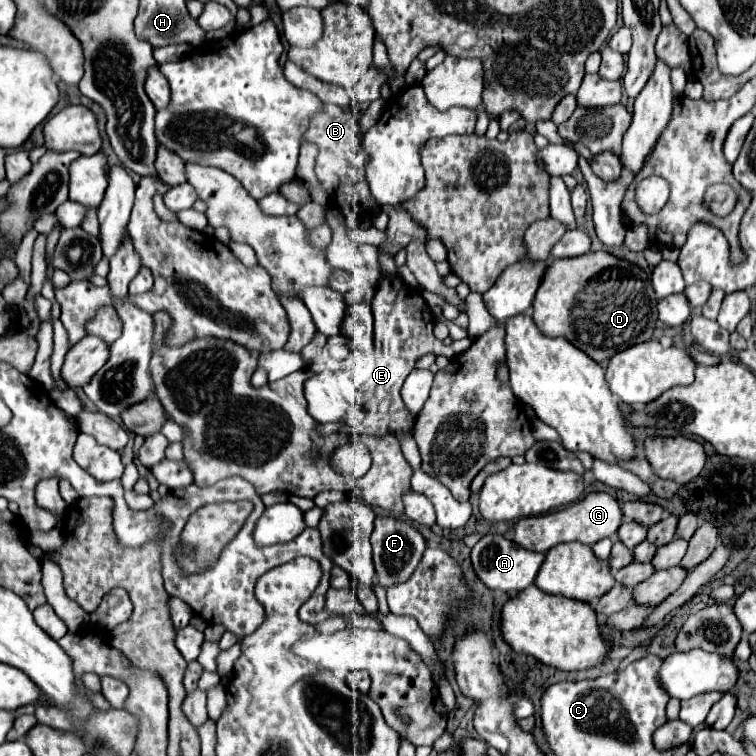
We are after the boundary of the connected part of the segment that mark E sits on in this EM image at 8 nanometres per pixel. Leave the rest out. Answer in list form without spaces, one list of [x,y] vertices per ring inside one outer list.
[[[384,275],[380,279],[380,287],[372,301],[372,313],[374,313],[374,351],[371,355],[358,351],[352,340],[342,334],[329,337],[327,340],[331,342],[331,356],[334,356],[334,379],[338,377],[339,381],[339,375],[342,375],[340,377],[341,379],[343,377],[343,391],[347,392],[345,399],[349,403],[342,423],[362,425],[360,433],[372,435],[376,439],[382,439],[384,435],[394,435],[400,441],[402,439],[398,437],[400,433],[414,435],[418,419],[418,415],[408,411],[400,395],[400,389],[410,371],[414,369],[416,361],[426,353],[444,355],[448,358],[456,357],[472,345],[472,340],[467,337],[454,341],[449,346],[440,343],[432,333],[436,319],[432,317],[430,307],[426,305],[422,295],[408,289],[406,283],[396,275]]]

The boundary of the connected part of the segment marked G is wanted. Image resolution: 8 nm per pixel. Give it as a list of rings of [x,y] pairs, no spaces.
[[[592,491],[588,493],[582,501],[576,501],[560,511],[548,513],[548,515],[538,515],[532,519],[520,519],[520,523],[514,525],[514,541],[520,543],[526,549],[546,553],[552,547],[568,541],[580,541],[586,545],[594,545],[604,537],[614,537],[618,533],[618,527],[622,523],[622,509],[620,503],[604,491]]]

